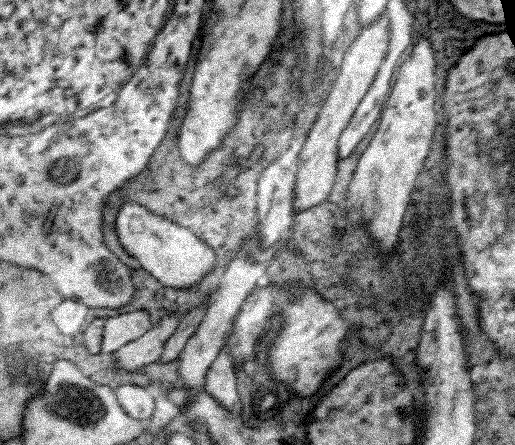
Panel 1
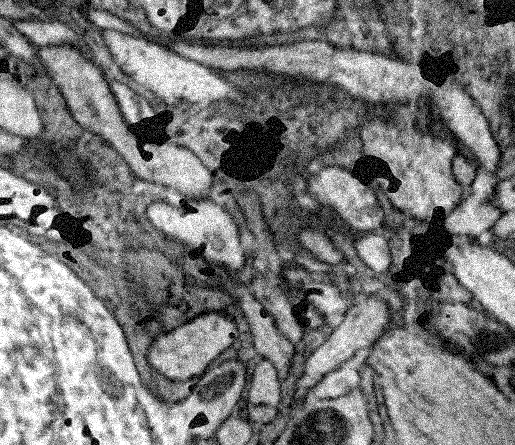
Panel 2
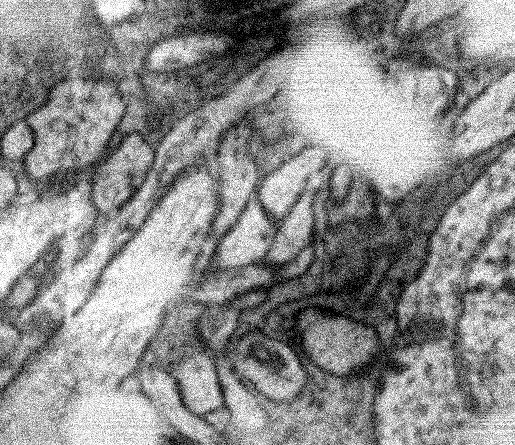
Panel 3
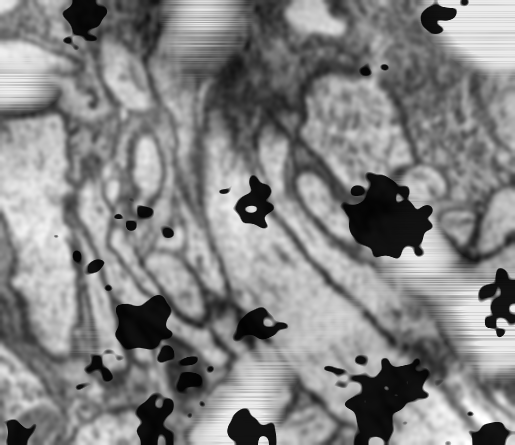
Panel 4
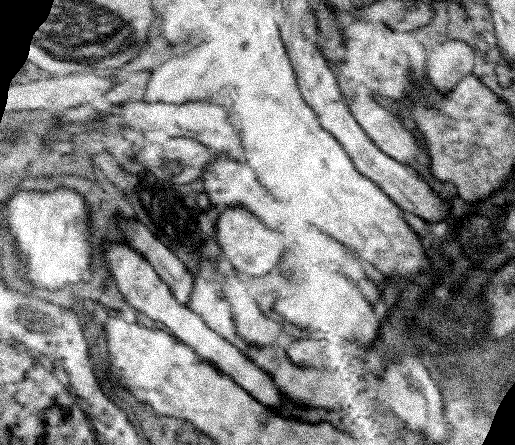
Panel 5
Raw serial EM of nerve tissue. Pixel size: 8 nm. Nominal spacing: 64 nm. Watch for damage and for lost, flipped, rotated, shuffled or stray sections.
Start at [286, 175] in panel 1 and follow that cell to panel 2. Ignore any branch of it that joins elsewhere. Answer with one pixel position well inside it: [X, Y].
[201, 225]

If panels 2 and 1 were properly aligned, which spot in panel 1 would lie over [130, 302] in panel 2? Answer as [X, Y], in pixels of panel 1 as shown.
[170, 172]

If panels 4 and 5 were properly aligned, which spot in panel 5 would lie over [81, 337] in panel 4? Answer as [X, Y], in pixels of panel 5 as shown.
[143, 322]

